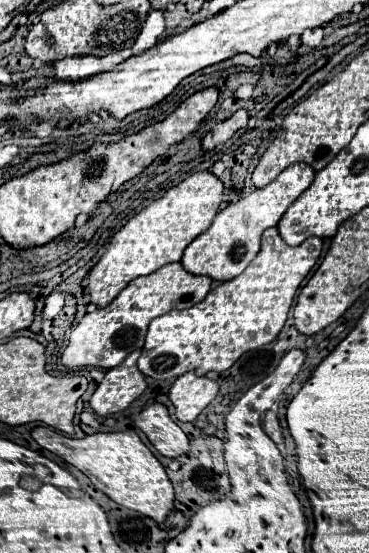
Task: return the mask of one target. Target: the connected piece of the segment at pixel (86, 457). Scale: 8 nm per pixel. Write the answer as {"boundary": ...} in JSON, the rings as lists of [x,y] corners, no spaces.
{"boundary":[[[38,426],[32,430],[32,438],[44,450],[60,456],[64,462],[76,466],[80,472],[92,478],[92,482],[98,484],[98,490],[102,490],[110,500],[114,500],[124,508],[136,510],[156,522],[164,522],[164,518],[174,508],[174,488],[164,466],[146,448],[146,444],[140,440],[140,436],[134,430],[108,432],[108,434],[100,432],[78,440],[78,438],[64,436],[54,428]]]}

